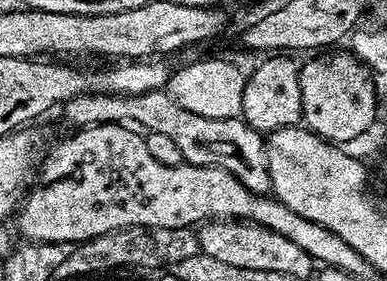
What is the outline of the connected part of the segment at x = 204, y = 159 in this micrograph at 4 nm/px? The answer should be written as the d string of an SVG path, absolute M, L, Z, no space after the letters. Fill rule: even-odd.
M166 90L147 92L146 94L78 94L78 98L70 98L62 106L64 120L73 124L73 129L92 128L95 124L123 124L137 121L145 126L147 133L166 134L182 150L182 158L185 164L197 164L203 168L224 168L242 182L252 192L261 194L271 189L271 178L267 168L267 156L264 149L265 137L246 123L243 118L202 118L202 114L194 114L194 110L186 110L186 106L178 106L174 98Z

